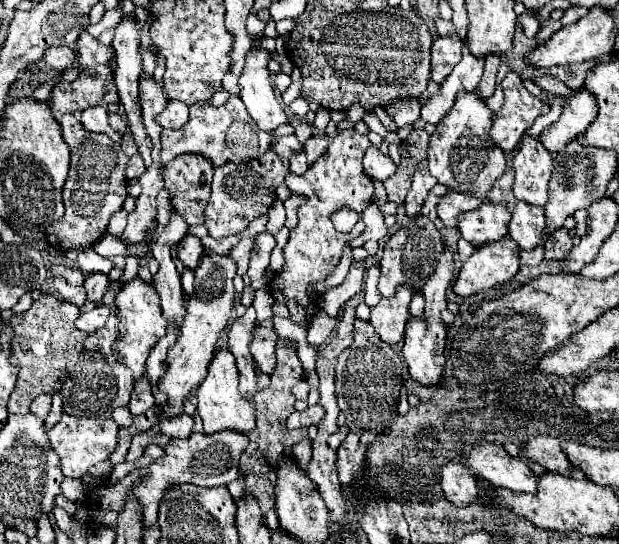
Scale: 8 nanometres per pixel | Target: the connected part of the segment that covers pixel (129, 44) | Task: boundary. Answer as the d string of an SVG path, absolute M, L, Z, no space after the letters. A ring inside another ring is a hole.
M126 16L118 26L116 26L116 36L114 36L114 54L116 54L116 64L118 64L118 72L116 72L116 86L118 86L118 94L120 94L120 100L124 102L124 108L126 108L126 116L128 116L128 122L132 126L132 134L134 134L134 140L138 144L138 152L144 160L146 166L152 164L152 158L150 158L150 152L152 152L152 142L150 142L150 136L146 134L144 130L144 122L142 122L142 106L140 106L140 98L138 98L138 74L142 70L142 56L140 56L140 34L138 34L138 20L136 16Z

